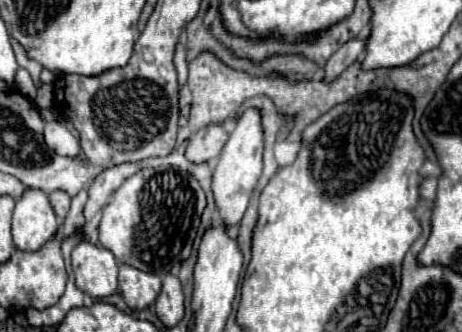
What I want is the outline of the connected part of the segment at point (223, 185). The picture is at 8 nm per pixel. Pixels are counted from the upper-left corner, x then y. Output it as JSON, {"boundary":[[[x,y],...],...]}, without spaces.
{"boundary":[[[246,109],[240,115],[236,129],[230,133],[230,137],[222,149],[222,155],[220,155],[220,161],[214,169],[214,179],[212,179],[214,199],[216,199],[216,205],[220,209],[222,221],[228,227],[238,225],[246,207],[248,207],[250,195],[252,195],[252,191],[258,183],[258,177],[262,173],[262,153],[264,153],[262,113],[258,109]]]}

